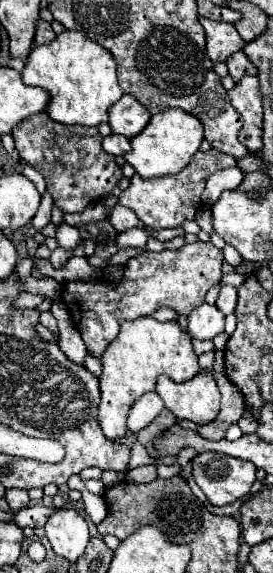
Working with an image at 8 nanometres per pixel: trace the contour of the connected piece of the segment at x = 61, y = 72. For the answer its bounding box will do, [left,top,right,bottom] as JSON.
[23,30,123,126]

